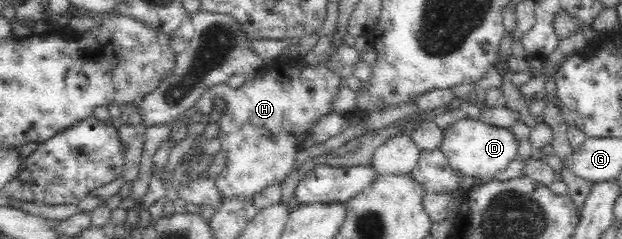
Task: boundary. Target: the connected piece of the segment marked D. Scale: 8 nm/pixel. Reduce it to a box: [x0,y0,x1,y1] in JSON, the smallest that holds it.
[440,119,520,180]

